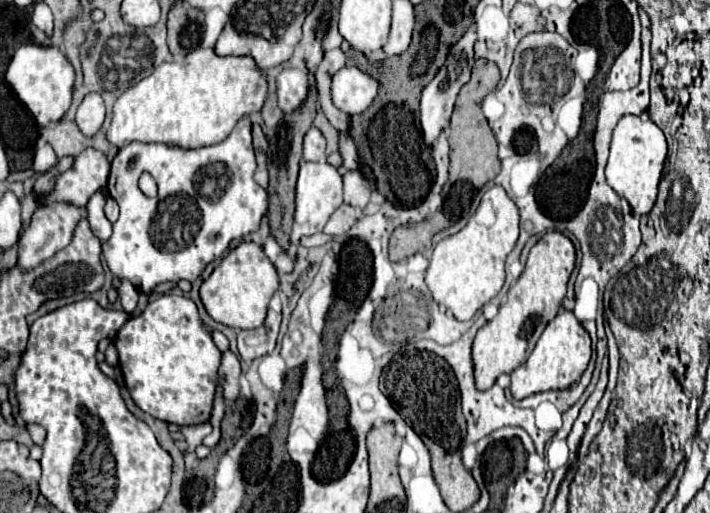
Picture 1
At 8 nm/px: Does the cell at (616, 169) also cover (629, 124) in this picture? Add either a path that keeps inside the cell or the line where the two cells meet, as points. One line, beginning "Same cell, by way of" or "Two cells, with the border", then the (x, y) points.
Same cell, by way of (623, 147)

